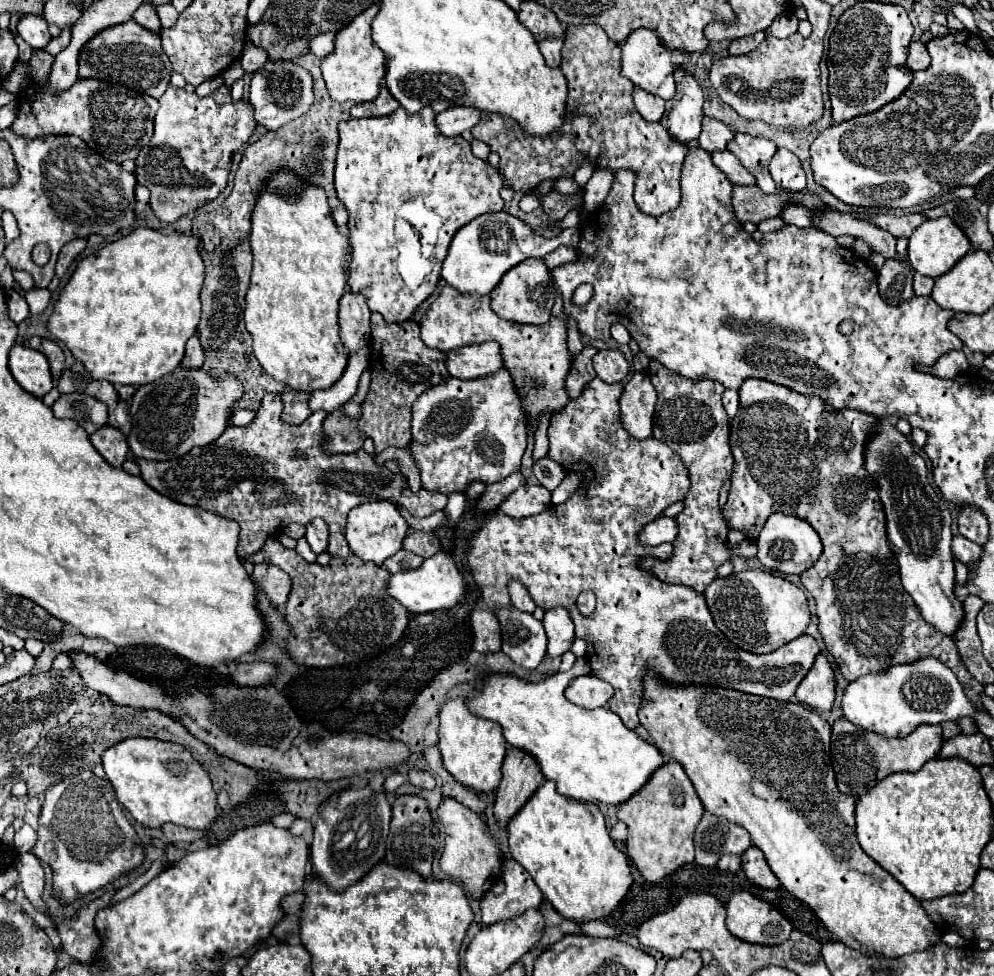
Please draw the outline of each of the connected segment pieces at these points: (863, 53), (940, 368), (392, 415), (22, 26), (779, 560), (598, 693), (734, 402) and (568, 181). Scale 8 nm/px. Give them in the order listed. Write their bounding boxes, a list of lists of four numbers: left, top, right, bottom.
[[829,2,913,124],[916,350,969,378],[323,314,449,455],[17,14,51,50],[757,514,821,574],[565,674,613,710],[723,390,739,420],[555,178,581,194]]

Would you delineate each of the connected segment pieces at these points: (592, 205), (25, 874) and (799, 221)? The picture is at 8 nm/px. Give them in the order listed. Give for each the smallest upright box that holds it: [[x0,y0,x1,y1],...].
[[582,168,615,212],[15,852,45,912],[781,204,811,226]]

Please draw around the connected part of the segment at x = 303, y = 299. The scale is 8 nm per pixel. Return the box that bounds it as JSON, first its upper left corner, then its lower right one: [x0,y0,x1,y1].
[245,170,349,392]

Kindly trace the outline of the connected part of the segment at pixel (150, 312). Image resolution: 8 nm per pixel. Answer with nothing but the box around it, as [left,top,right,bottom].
[47,226,205,386]

